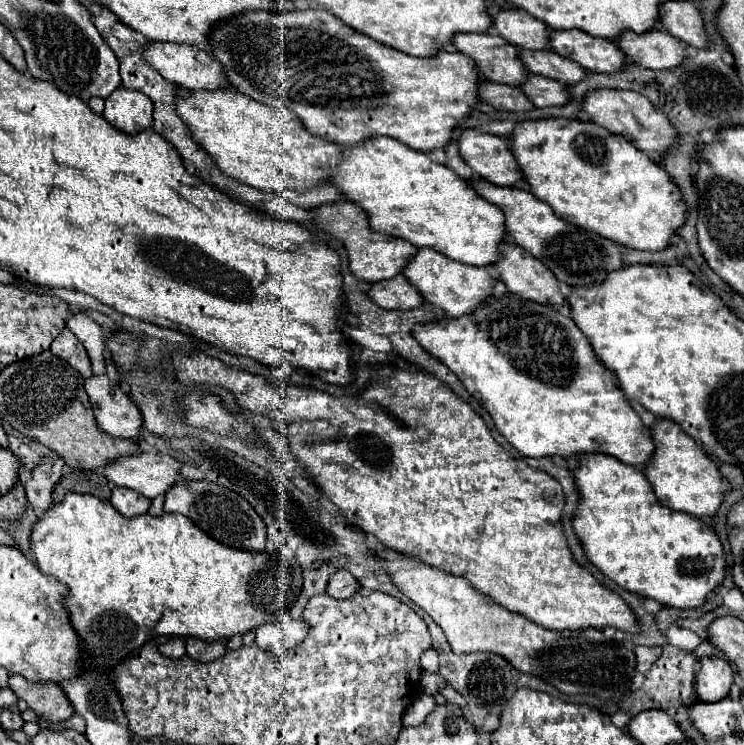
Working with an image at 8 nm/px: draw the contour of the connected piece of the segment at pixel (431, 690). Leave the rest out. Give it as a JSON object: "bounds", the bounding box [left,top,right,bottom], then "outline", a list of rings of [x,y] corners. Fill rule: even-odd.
{"bounds":[422,673,446,695],"outline":[[[424,673],[422,675],[422,689],[424,689],[424,693],[428,693],[428,695],[436,695],[442,687],[446,687],[446,681],[438,675],[438,673]]]}

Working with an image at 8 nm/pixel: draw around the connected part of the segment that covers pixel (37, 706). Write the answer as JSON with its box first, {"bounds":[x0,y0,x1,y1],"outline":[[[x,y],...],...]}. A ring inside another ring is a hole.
{"bounds":[8,675,74,723],"outline":[[[12,675],[8,685],[16,697],[24,699],[32,711],[50,723],[60,723],[74,715],[72,703],[56,683],[32,683],[20,675]]]}

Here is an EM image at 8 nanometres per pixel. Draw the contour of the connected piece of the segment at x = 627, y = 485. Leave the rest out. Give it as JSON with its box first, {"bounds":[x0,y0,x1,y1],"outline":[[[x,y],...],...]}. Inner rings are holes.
{"bounds":[572,453,728,609],"outline":[[[592,453],[578,457],[580,469],[572,471],[580,487],[580,507],[574,517],[574,529],[582,539],[586,557],[612,581],[616,581],[626,591],[644,595],[648,599],[660,601],[666,607],[696,609],[702,607],[708,595],[722,585],[728,571],[728,555],[710,525],[692,515],[678,515],[676,511],[662,507],[656,501],[654,489],[646,475],[630,467],[616,457]]]}

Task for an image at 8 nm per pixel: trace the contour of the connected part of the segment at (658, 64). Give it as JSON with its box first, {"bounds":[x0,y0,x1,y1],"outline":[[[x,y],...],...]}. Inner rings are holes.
{"bounds":[618,29,688,69],"outline":[[[660,29],[642,35],[622,33],[618,45],[630,61],[648,69],[674,69],[688,57],[688,45]]]}

